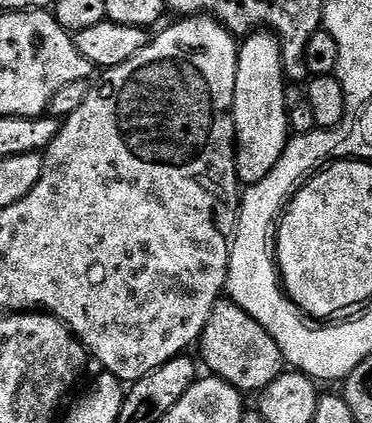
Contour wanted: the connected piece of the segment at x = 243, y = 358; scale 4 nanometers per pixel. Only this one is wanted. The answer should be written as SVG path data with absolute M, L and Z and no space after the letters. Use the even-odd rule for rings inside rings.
M229 298L216 301L212 314L208 314L208 322L200 337L201 348L201 363L204 368L206 363L205 371L228 382L243 394L261 393L263 388L267 388L284 371L282 351L280 346L276 346L268 330L264 330L264 326L256 322L256 318L252 318Z

